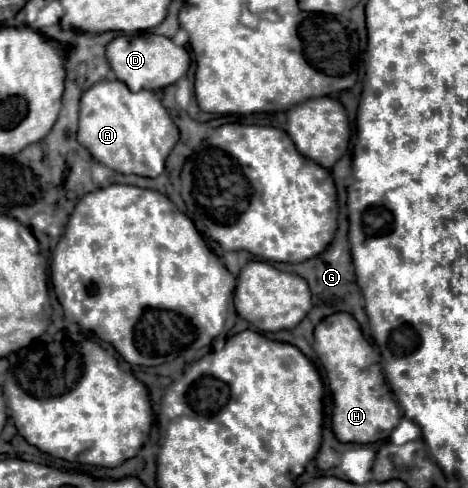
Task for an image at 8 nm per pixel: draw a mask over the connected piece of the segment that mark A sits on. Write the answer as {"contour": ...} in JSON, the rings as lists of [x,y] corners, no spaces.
{"contour":[[[102,80],[94,84],[90,90],[84,92],[80,100],[80,128],[78,128],[78,142],[88,148],[88,152],[100,164],[122,172],[122,174],[138,174],[156,178],[165,170],[166,156],[170,154],[180,138],[179,130],[172,118],[168,116],[166,108],[162,106],[158,96],[149,90],[130,92],[128,86],[120,80]]]}

